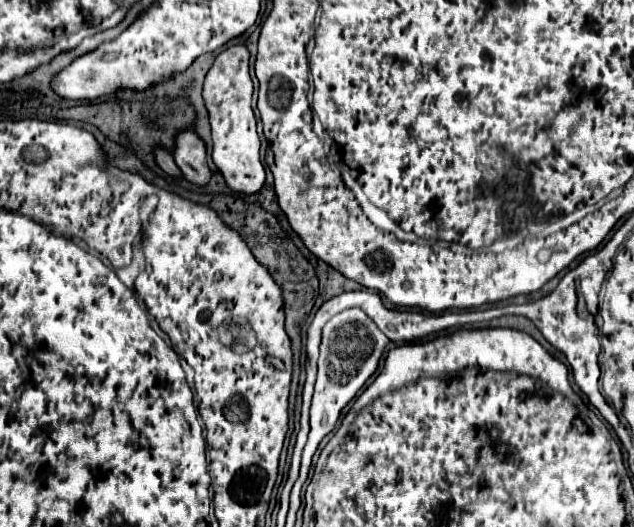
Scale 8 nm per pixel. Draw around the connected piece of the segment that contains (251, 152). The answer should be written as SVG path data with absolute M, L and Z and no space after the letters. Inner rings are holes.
M233 45L215 57L203 83L203 101L209 113L213 137L213 163L223 173L227 185L237 193L257 193L265 183L265 169L259 155L259 135L255 131L255 113L251 109L253 81L249 75L249 49Z

